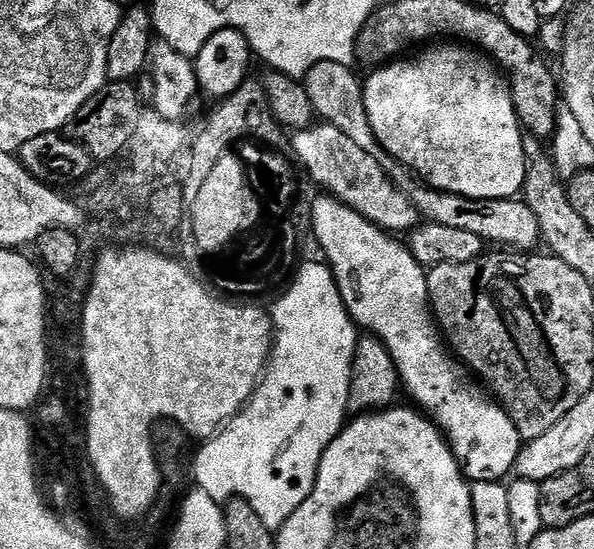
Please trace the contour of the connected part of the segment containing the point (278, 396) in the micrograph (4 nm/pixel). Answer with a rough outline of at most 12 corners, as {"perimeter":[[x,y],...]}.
{"perimeter":[[326,262],[275,303],[255,392],[193,483],[273,533],[349,415],[357,324]]}

